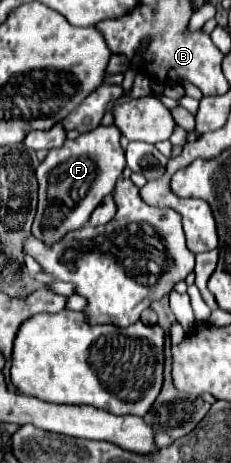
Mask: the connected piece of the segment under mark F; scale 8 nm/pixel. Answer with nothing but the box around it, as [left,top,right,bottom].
[32,126,126,242]

